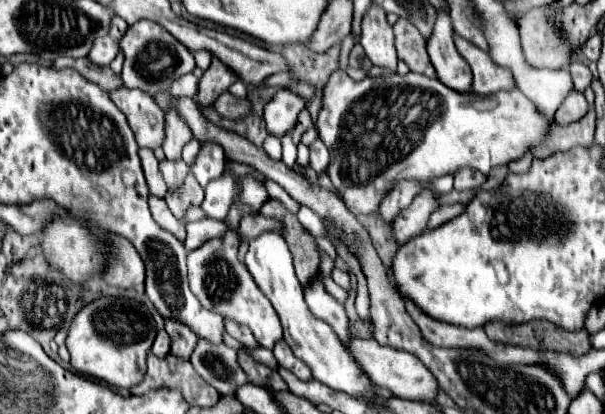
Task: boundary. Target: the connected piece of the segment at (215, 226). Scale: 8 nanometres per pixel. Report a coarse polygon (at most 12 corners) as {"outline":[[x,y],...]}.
{"outline":[[219,220],[187,224],[185,250],[197,250],[211,238],[233,232]]}

